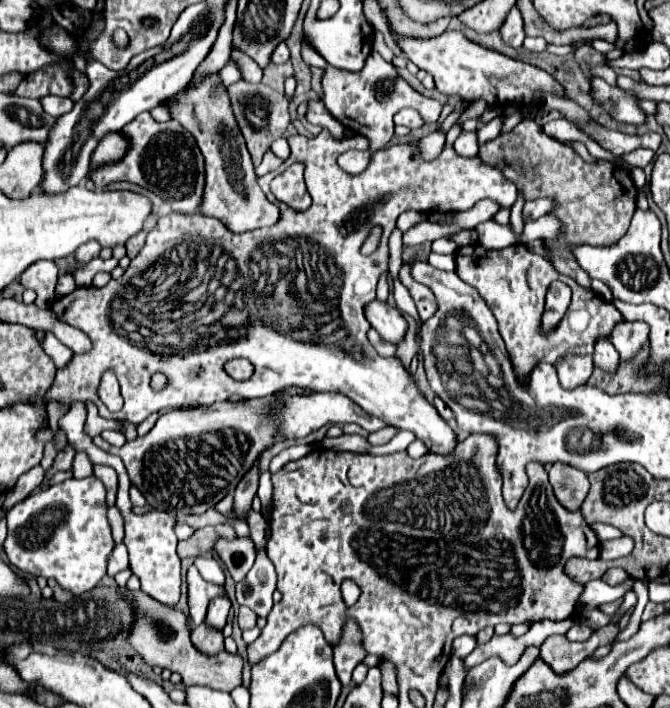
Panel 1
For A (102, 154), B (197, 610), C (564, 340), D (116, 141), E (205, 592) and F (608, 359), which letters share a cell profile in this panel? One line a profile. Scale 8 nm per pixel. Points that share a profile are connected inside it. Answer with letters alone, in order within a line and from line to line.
A D
B E
C
F

